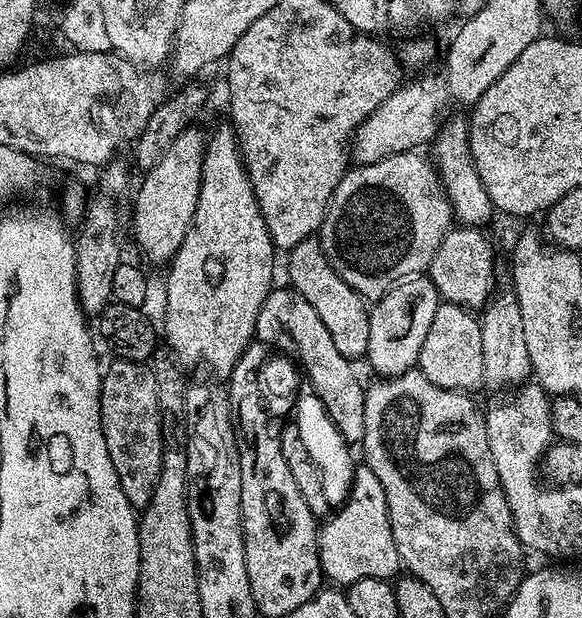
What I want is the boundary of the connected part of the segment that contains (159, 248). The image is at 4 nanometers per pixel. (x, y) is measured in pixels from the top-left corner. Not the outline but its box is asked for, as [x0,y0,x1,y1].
[135,129,205,263]

